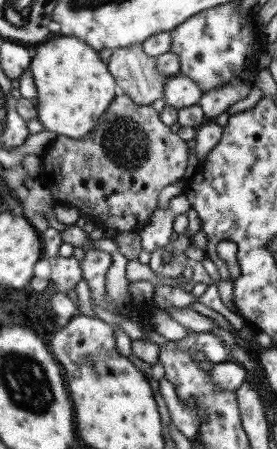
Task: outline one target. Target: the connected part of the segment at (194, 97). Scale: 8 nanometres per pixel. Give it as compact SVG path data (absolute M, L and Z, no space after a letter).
M179 73L176 76L169 77L166 89L164 89L163 100L166 105L174 106L180 110L199 104L203 94L204 92L196 84L196 80Z

